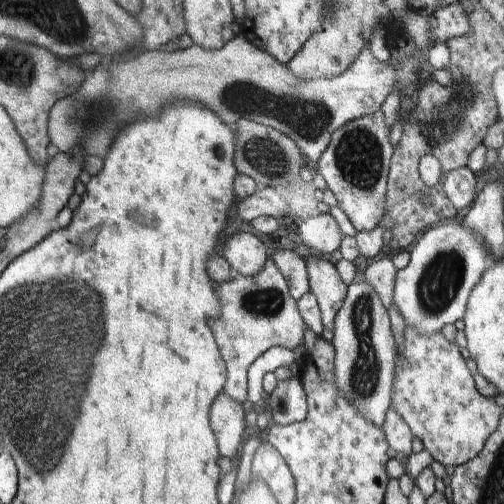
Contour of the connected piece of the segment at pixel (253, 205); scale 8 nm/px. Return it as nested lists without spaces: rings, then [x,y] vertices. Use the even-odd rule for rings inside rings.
[[[260,187],[250,198],[237,201],[238,214],[248,222],[261,216],[279,218],[286,214],[286,202],[280,198],[273,188]]]

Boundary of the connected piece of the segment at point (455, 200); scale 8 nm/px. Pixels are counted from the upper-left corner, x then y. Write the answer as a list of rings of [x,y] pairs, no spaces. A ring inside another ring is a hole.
[[[468,167],[452,170],[448,176],[443,176],[442,181],[447,199],[452,202],[457,211],[474,202],[481,185],[480,176]]]

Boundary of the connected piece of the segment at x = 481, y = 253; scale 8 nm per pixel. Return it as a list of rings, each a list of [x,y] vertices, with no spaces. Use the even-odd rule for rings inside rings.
[[[446,220],[442,225],[430,227],[419,238],[418,243],[410,253],[410,262],[406,268],[396,272],[394,290],[392,292],[392,305],[399,311],[404,319],[405,326],[412,326],[417,335],[432,336],[441,332],[444,326],[462,321],[468,304],[472,288],[482,278],[482,273],[492,261],[492,252],[484,246],[464,224],[455,220]]]

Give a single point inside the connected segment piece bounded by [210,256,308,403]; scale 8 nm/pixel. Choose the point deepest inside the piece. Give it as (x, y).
(257, 312)

